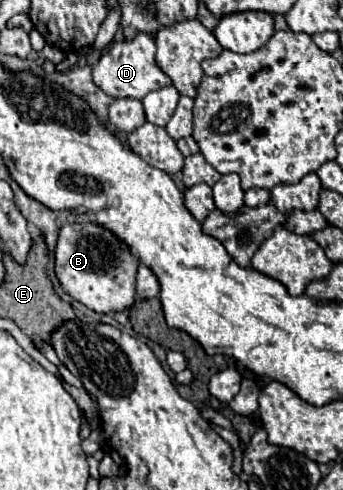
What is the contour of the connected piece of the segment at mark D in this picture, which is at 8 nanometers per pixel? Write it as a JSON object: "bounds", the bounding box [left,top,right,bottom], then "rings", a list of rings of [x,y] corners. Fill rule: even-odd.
{"bounds":[92,33,172,99],"rings":[[[138,33],[132,41],[114,41],[98,59],[98,63],[92,69],[94,83],[110,97],[132,97],[132,99],[144,99],[148,93],[158,91],[162,87],[172,85],[170,77],[156,65],[156,43],[152,35]]]}

